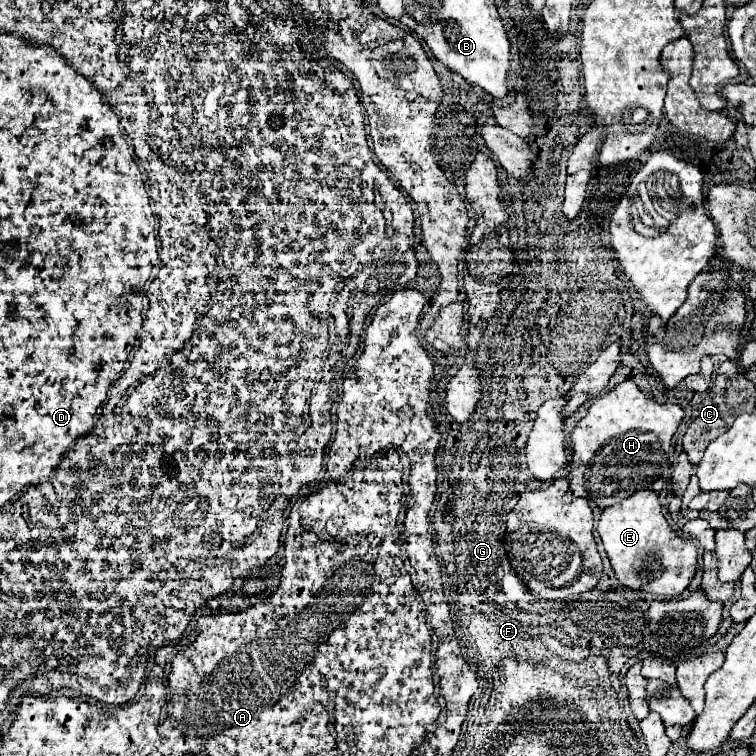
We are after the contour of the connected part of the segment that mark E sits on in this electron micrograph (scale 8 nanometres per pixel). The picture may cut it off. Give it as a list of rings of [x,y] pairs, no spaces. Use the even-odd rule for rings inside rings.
[[[638,490],[624,502],[604,508],[600,514],[598,536],[606,548],[616,578],[632,590],[658,592],[658,596],[674,598],[688,588],[696,574],[696,546],[680,538],[668,526],[654,490]]]

